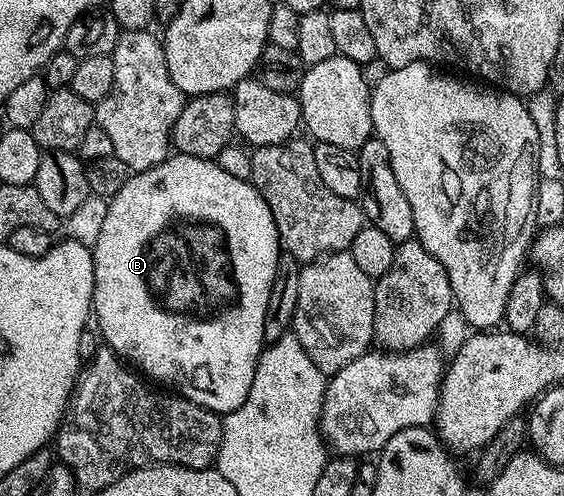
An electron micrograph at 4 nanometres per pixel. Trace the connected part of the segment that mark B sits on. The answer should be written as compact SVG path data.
M186 153L170 155L155 167L134 172L127 179L127 183L123 183L117 194L108 198L108 202L107 216L103 228L99 230L99 239L91 247L95 271L91 317L100 340L122 361L144 374L150 382L162 381L163 384L170 385L165 387L215 414L224 415L235 411L251 391L257 360L267 344L265 340L267 299L271 299L271 283L275 283L277 264L283 252L281 237L277 233L275 219L271 215L271 207L267 207L263 195L259 195L252 181L235 179L235 175L227 175L227 171L223 171L223 167L219 167L216 160L208 157L192 157Z

